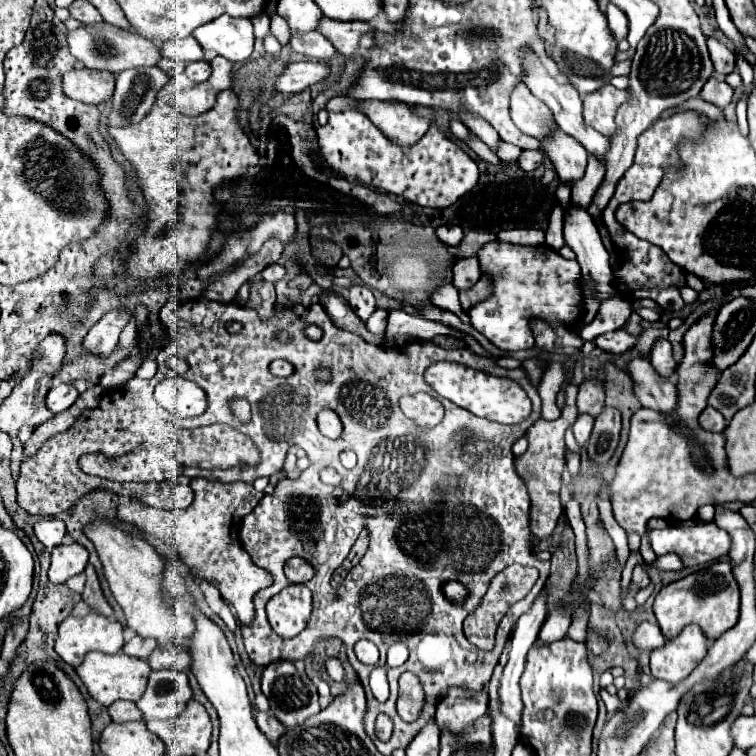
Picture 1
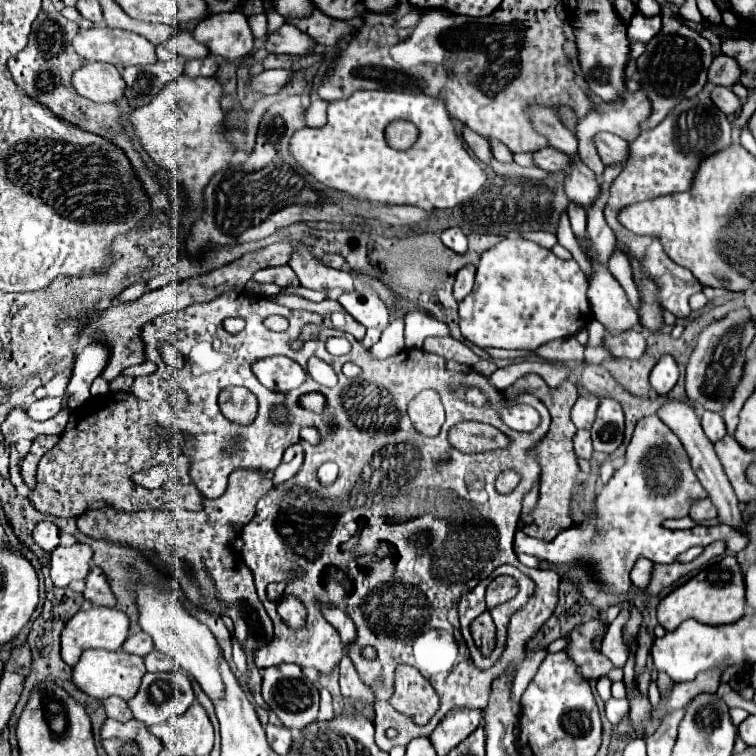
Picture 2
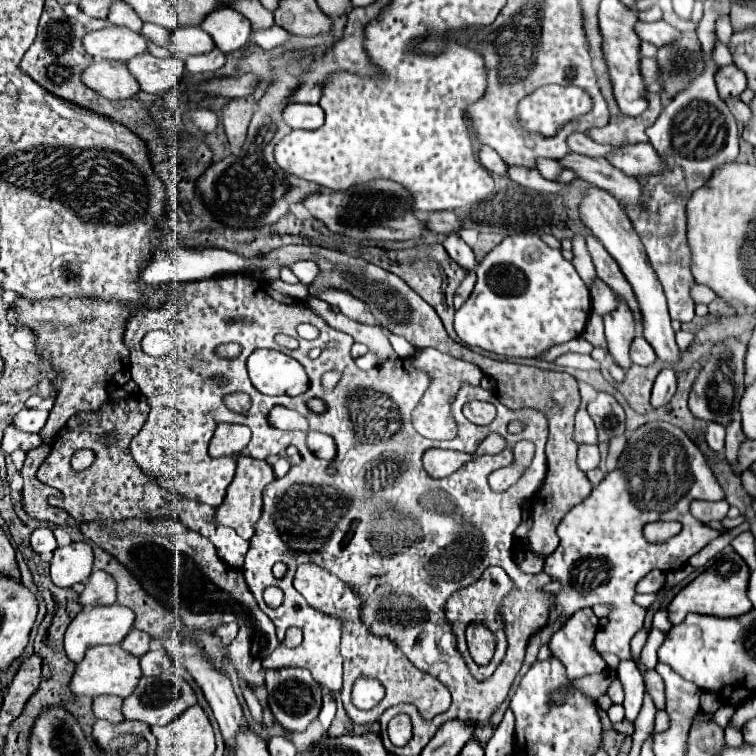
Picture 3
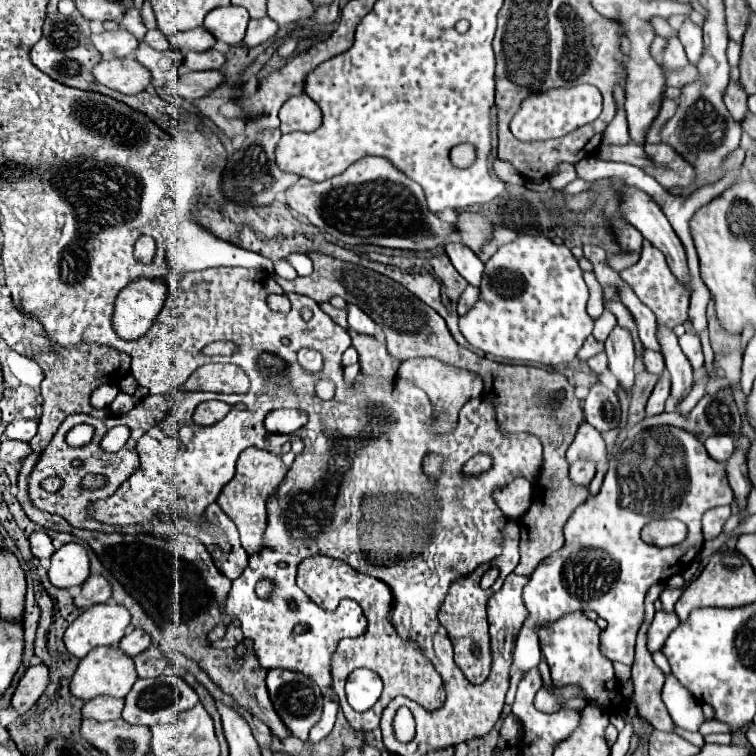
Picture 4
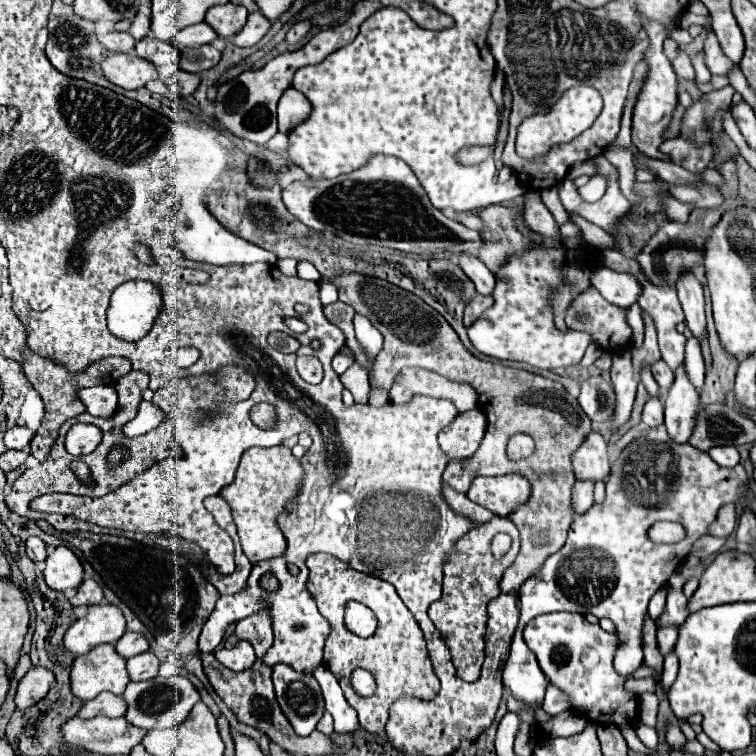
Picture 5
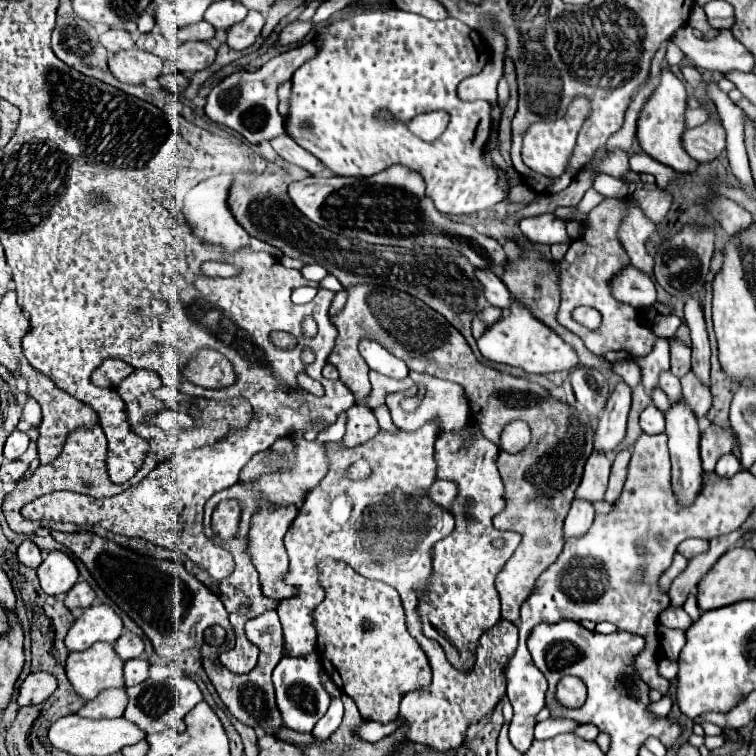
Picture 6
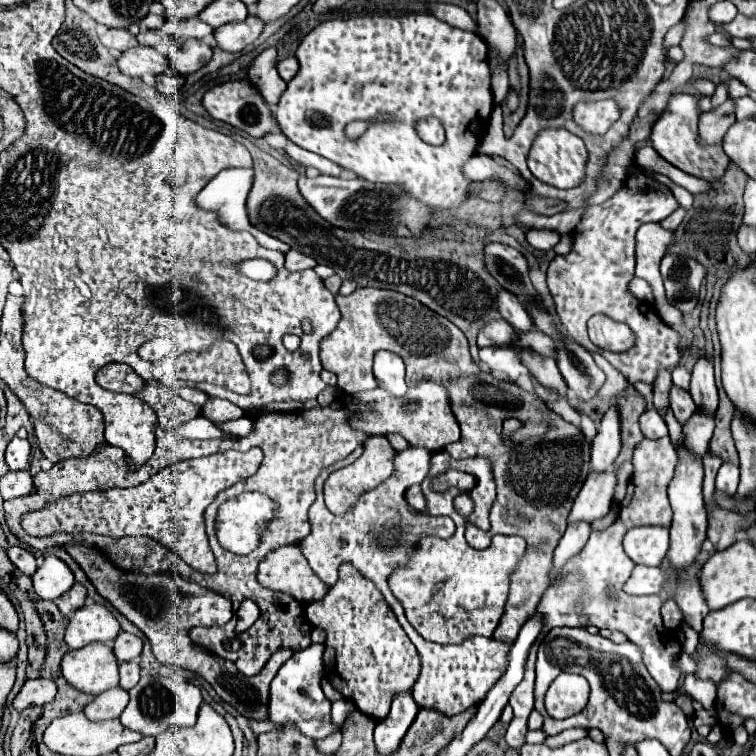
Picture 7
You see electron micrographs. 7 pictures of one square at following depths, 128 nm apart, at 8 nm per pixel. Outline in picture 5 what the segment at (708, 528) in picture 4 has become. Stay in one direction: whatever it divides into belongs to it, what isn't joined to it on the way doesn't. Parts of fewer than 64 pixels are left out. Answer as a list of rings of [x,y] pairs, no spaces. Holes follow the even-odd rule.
[[[720,508],[716,522],[710,528],[710,534],[716,538],[728,538],[737,524],[735,508]]]

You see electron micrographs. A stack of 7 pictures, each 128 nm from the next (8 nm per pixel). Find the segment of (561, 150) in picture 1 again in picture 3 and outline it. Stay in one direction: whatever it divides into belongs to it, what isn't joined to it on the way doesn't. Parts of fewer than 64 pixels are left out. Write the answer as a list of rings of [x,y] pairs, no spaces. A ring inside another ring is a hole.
[[[592,186],[588,190],[588,194],[586,194],[586,198],[580,204],[580,216],[582,216],[582,222],[592,230],[592,234],[614,256],[614,260],[618,262],[622,274],[626,276],[626,280],[634,288],[634,294],[636,294],[638,304],[640,304],[640,310],[642,310],[642,320],[644,320],[644,338],[650,342],[650,346],[654,348],[654,352],[656,352],[656,356],[660,360],[664,360],[666,364],[676,364],[680,360],[680,354],[682,352],[680,352],[680,348],[676,344],[674,330],[670,326],[666,298],[664,298],[662,286],[660,286],[654,270],[650,268],[650,262],[648,262],[646,252],[644,252],[644,246],[642,246],[640,238],[636,236],[636,230],[632,228],[632,222],[626,216],[624,208],[608,192]]]

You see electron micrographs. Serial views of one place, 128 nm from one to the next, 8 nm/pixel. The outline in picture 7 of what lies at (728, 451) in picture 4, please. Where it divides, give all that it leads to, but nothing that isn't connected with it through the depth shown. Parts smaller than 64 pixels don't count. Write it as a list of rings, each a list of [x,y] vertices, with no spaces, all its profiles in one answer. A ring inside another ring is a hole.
[[[722,464],[718,470],[718,476],[716,476],[716,490],[722,492],[724,496],[732,496],[732,494],[736,494],[738,482],[740,482],[738,466]]]

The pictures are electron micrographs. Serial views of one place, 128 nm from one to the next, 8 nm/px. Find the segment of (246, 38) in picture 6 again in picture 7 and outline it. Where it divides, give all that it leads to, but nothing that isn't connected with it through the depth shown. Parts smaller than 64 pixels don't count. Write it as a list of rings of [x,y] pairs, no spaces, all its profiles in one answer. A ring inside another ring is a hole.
[[[248,16],[244,22],[232,22],[216,28],[214,38],[218,48],[226,52],[240,52],[262,34],[262,28],[264,26],[256,16]]]

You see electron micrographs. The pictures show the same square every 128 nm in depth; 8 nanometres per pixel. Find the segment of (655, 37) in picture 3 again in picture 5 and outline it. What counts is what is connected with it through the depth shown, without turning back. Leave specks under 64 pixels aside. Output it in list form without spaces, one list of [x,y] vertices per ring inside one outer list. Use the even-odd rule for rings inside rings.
[[[680,48],[678,58],[672,62],[676,74],[680,78],[688,78],[688,80],[694,80],[694,68],[692,68],[692,62],[690,62],[689,57],[685,52]]]

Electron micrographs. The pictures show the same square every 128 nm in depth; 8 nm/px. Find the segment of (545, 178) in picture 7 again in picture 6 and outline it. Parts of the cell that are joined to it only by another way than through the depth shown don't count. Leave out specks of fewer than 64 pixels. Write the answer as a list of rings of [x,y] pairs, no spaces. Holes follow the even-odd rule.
[[[576,98],[566,116],[560,118],[560,120],[554,120],[554,122],[538,122],[538,124],[532,124],[524,136],[524,148],[522,148],[522,160],[526,166],[534,168],[534,172],[542,174],[542,176],[548,176],[548,178],[558,178],[566,172],[568,164],[570,164],[570,158],[572,158],[572,152],[574,152],[574,146],[576,146],[576,136],[578,136],[578,130],[582,126],[582,120],[588,116],[590,112],[590,106],[588,106],[588,100],[586,98]],[[562,142],[570,142],[570,148],[564,146]]]

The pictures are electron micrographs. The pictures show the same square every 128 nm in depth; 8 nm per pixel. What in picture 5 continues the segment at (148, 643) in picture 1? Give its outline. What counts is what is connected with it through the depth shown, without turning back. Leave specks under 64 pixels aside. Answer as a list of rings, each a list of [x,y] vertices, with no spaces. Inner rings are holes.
[[[126,632],[118,642],[116,642],[116,652],[122,656],[122,658],[132,658],[136,654],[142,654],[148,650],[148,640],[138,634],[138,632]]]

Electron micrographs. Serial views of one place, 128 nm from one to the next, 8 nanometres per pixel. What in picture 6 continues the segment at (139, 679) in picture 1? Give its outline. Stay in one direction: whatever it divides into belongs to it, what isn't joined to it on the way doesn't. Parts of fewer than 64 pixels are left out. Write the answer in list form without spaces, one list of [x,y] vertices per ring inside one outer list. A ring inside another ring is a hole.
[[[96,642],[82,652],[70,652],[66,660],[66,676],[72,688],[92,700],[106,688],[124,686],[122,660],[116,656],[112,644]]]

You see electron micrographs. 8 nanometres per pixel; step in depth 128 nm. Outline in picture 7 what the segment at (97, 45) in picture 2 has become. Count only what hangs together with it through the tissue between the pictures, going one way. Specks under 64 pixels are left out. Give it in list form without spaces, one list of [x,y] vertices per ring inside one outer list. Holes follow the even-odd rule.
[[[116,28],[106,30],[106,32],[100,36],[100,42],[102,42],[104,46],[116,50],[116,52],[124,52],[124,50],[128,50],[128,48],[138,46],[138,40],[136,40],[128,30],[116,30]]]

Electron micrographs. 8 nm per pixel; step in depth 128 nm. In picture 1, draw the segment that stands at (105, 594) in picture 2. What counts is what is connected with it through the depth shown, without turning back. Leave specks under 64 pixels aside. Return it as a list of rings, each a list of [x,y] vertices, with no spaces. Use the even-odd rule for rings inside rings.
[[[92,564],[86,566],[84,570],[86,574],[86,588],[82,592],[82,598],[90,604],[92,610],[96,610],[98,614],[104,614],[104,616],[112,616],[112,606],[106,602],[104,594],[102,594],[102,588],[100,588],[100,582],[98,582],[98,576],[96,576],[96,570]]]

